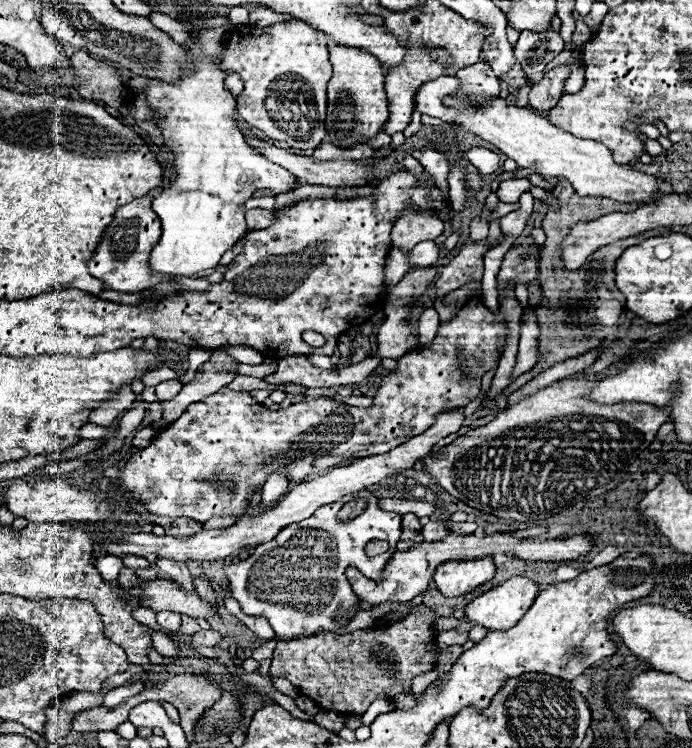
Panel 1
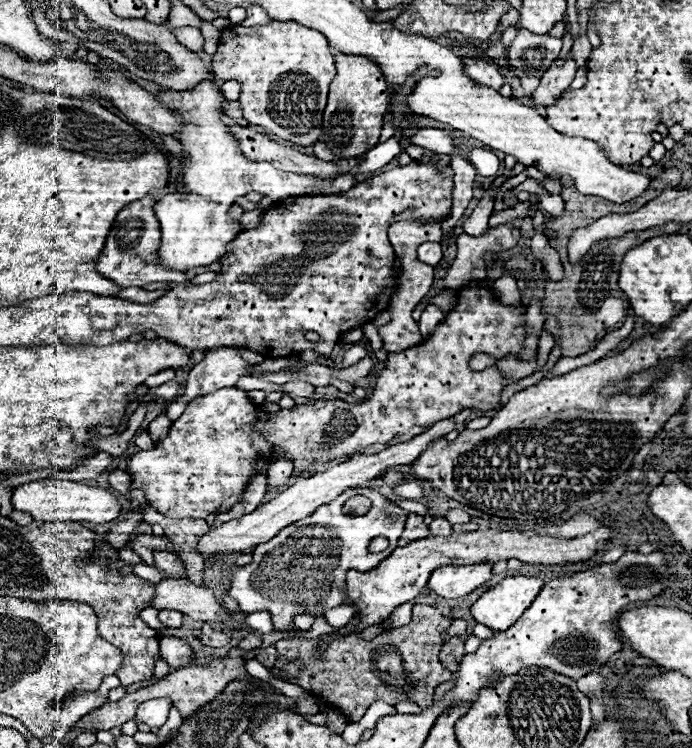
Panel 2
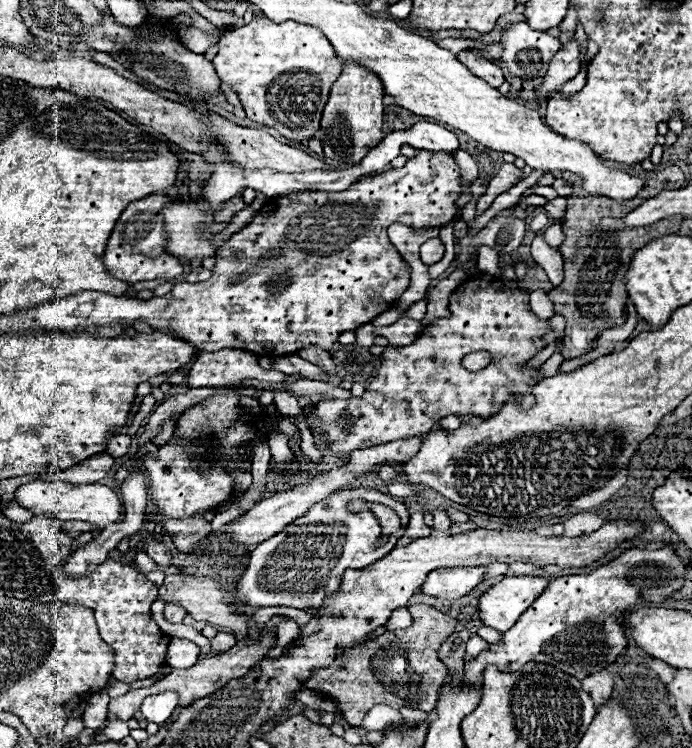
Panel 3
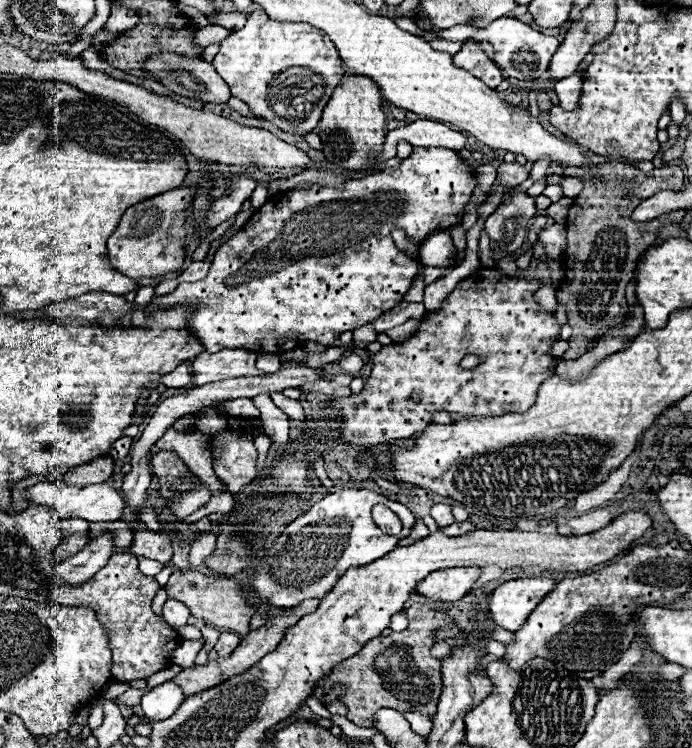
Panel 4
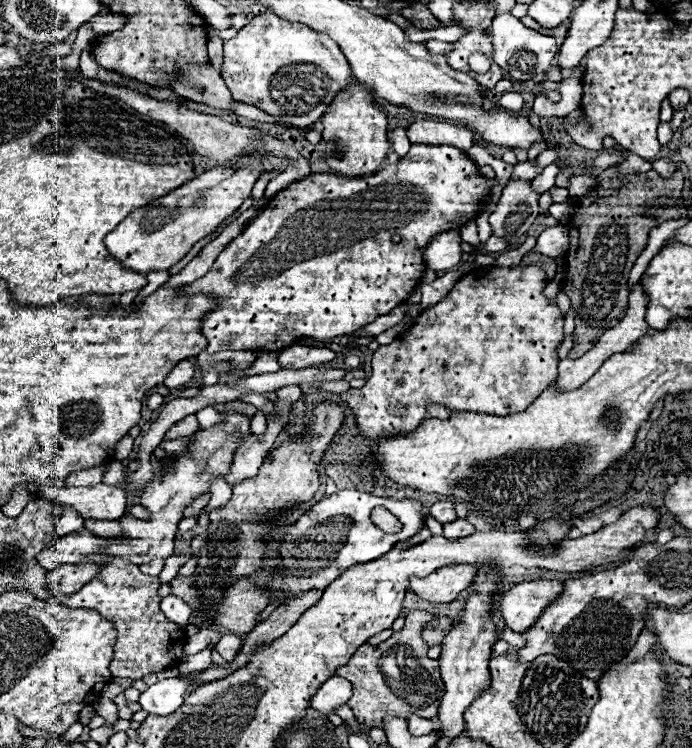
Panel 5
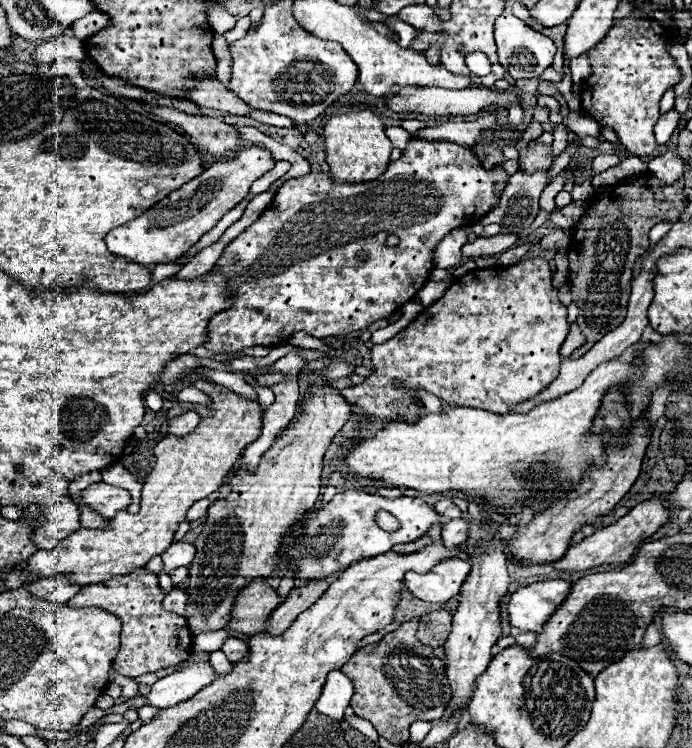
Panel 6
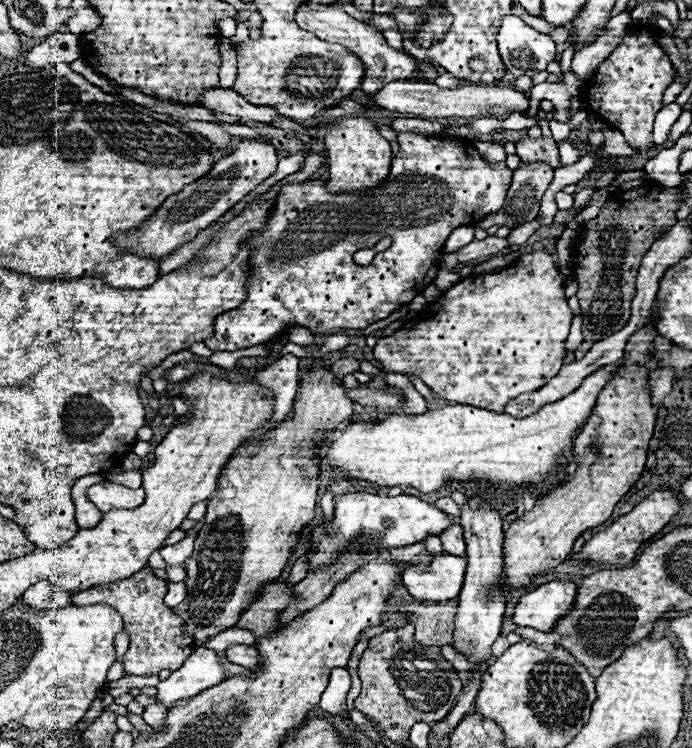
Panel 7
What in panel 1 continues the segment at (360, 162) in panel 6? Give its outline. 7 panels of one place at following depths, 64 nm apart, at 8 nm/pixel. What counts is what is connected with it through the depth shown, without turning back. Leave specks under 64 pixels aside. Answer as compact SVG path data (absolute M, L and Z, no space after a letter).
M332 44L330 62L332 78L328 82L328 114L326 114L326 132L332 138L332 144L338 148L354 148L358 136L374 138L384 122L388 120L388 96L384 92L384 68L376 56L362 48Z

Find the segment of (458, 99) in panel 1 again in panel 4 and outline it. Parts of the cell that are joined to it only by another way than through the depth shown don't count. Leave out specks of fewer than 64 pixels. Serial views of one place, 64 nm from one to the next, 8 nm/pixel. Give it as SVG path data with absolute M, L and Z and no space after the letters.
M466 40L462 50L454 54L454 60L456 64L460 64L460 68L468 68L468 72L480 76L480 80L484 80L484 84L492 88L504 80L502 70L484 54L484 50L474 40Z

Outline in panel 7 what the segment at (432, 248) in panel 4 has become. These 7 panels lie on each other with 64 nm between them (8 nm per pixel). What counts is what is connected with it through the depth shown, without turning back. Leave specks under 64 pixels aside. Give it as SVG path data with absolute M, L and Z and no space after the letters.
M462 226L462 228L456 228L448 240L444 242L442 246L442 256L448 256L448 254L454 254L458 252L462 246L470 244L474 240L474 228L472 226Z

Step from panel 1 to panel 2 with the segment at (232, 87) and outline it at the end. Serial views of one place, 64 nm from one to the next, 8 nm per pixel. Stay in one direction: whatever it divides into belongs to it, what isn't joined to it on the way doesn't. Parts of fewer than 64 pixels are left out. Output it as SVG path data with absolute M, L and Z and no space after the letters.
M227 80L221 86L222 93L230 101L237 101L240 96L241 86L235 80Z

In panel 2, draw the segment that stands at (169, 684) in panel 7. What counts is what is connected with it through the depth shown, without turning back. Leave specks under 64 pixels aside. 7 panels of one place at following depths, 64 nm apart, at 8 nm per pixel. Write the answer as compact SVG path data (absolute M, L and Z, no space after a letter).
M152 698L152 700L146 700L146 702L142 702L138 706L134 720L136 722L144 722L150 728L160 728L160 726L164 726L164 722L168 718L170 706L172 706L172 702L168 698Z

